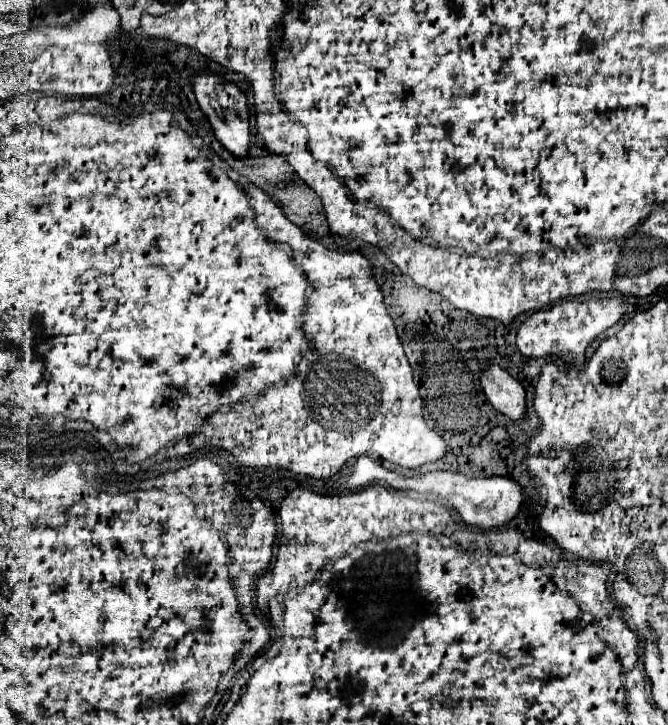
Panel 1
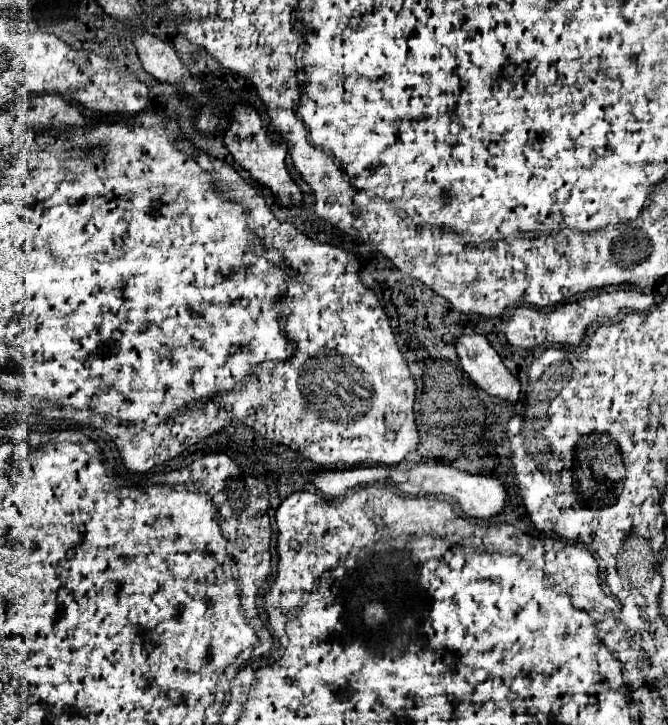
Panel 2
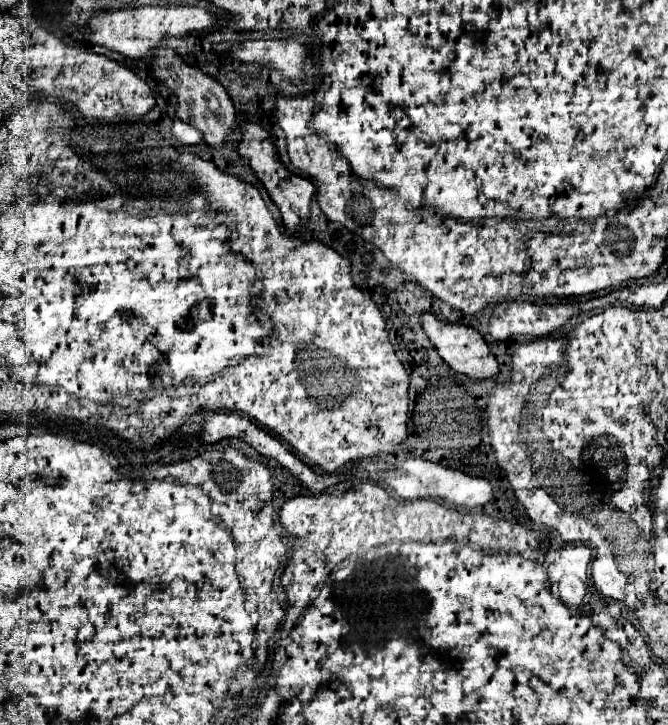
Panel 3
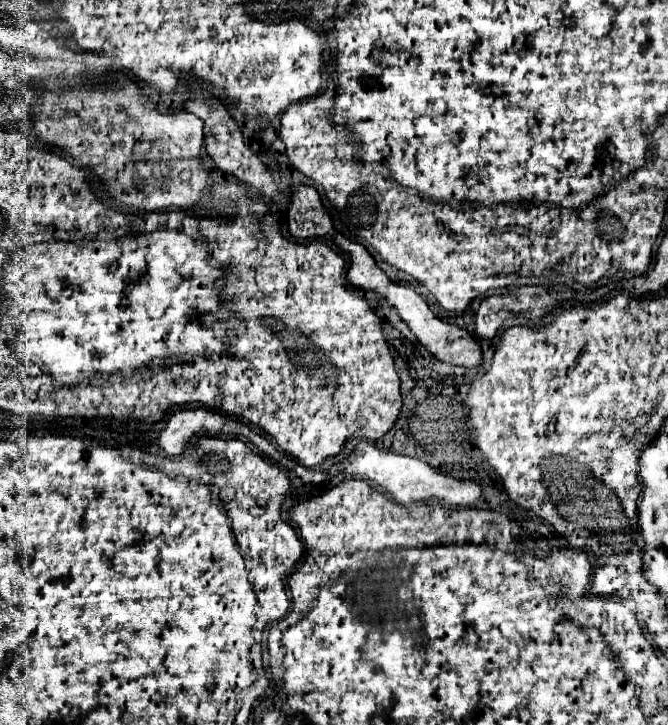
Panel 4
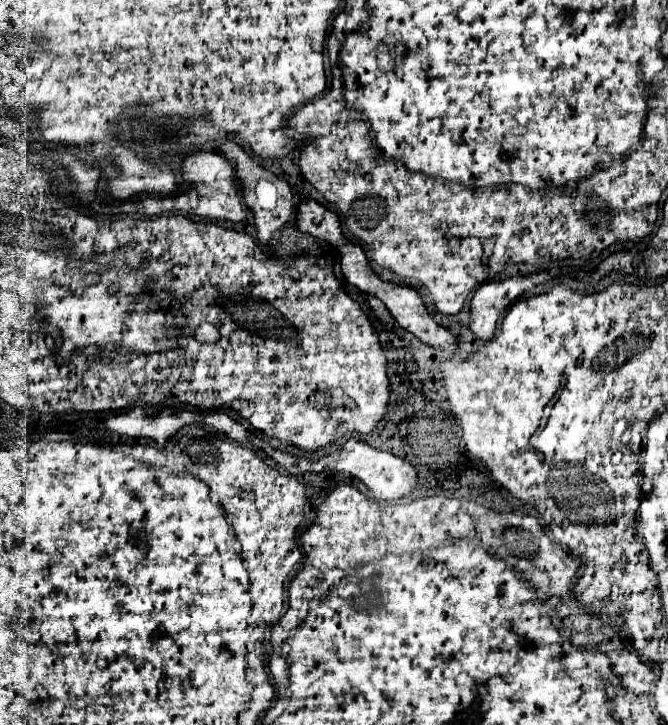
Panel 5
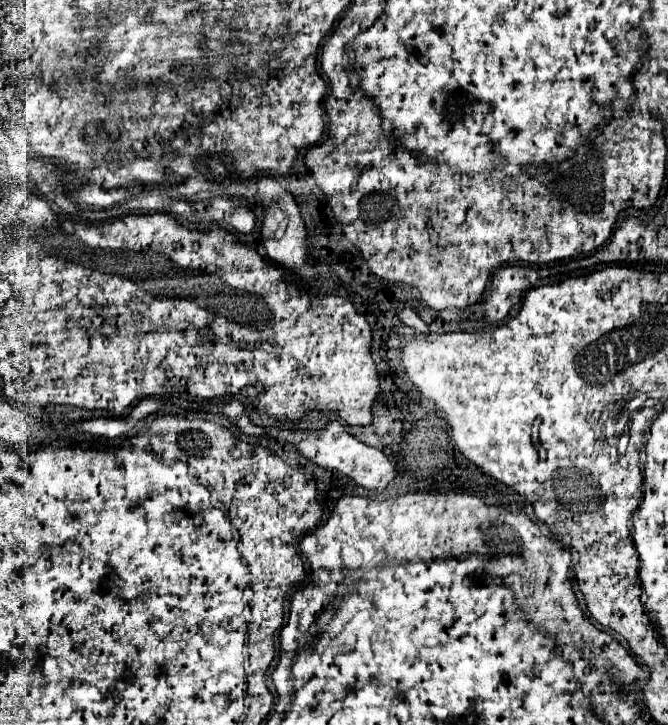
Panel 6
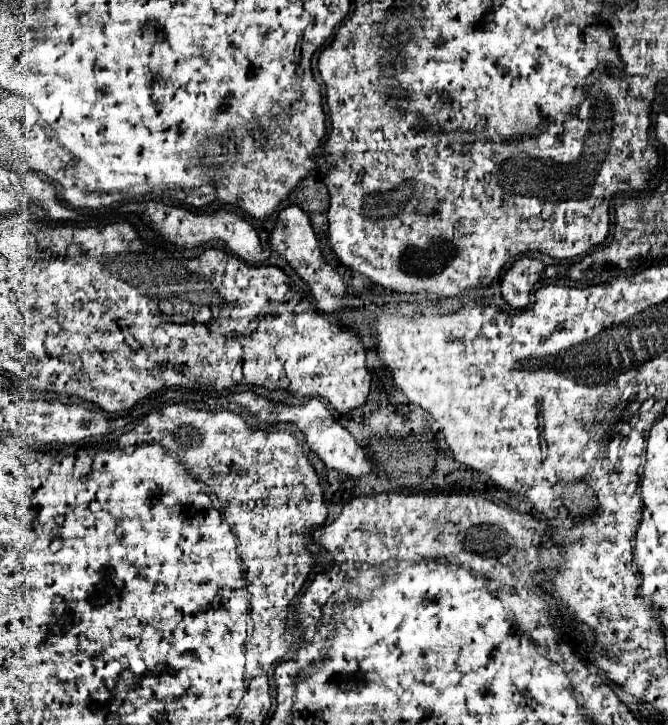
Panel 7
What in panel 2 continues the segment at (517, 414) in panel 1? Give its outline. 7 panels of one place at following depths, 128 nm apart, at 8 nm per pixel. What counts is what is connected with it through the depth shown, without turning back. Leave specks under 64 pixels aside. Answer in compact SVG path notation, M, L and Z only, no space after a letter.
M462 334L456 338L456 354L462 370L482 390L492 396L516 402L520 394L520 382L508 372L498 352L480 334Z

